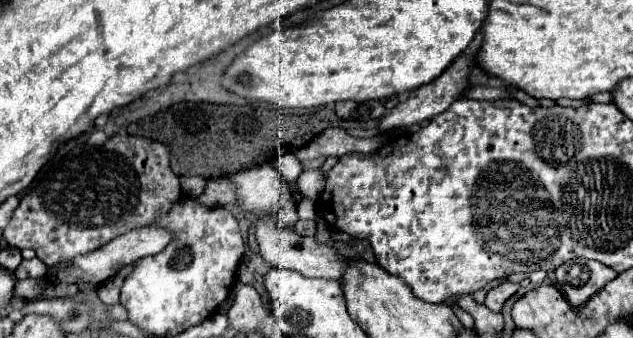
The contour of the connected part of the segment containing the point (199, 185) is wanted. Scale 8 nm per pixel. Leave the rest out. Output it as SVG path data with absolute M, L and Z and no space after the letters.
M182 176L180 178L180 184L182 184L182 192L186 196L196 198L196 196L204 194L206 184L208 184L208 178L204 178L204 176Z

